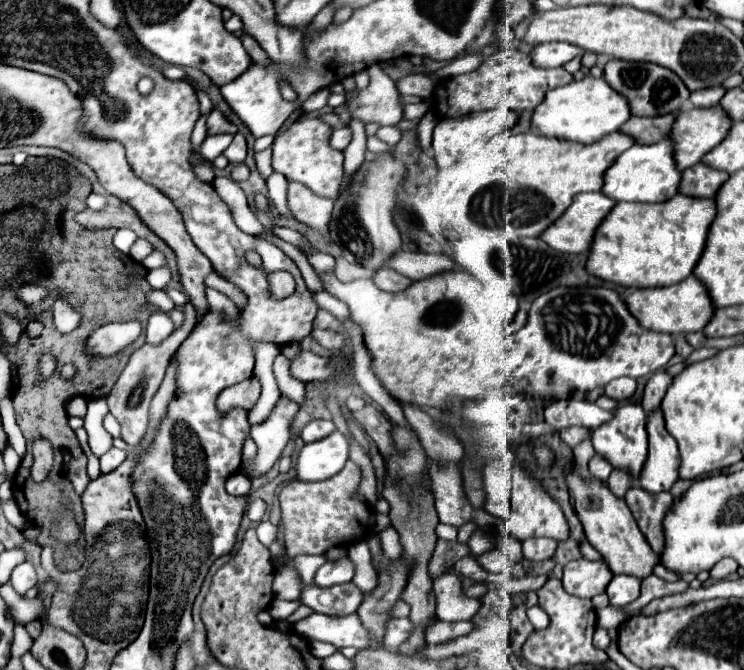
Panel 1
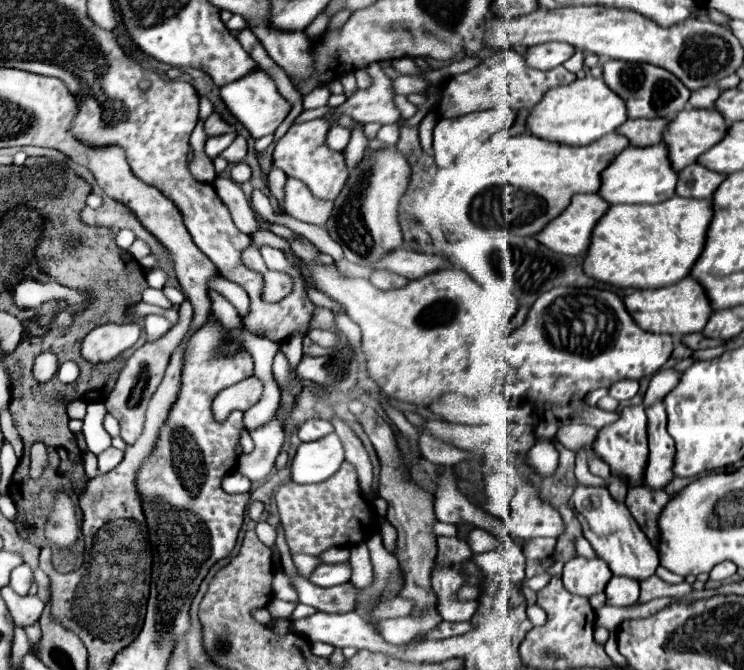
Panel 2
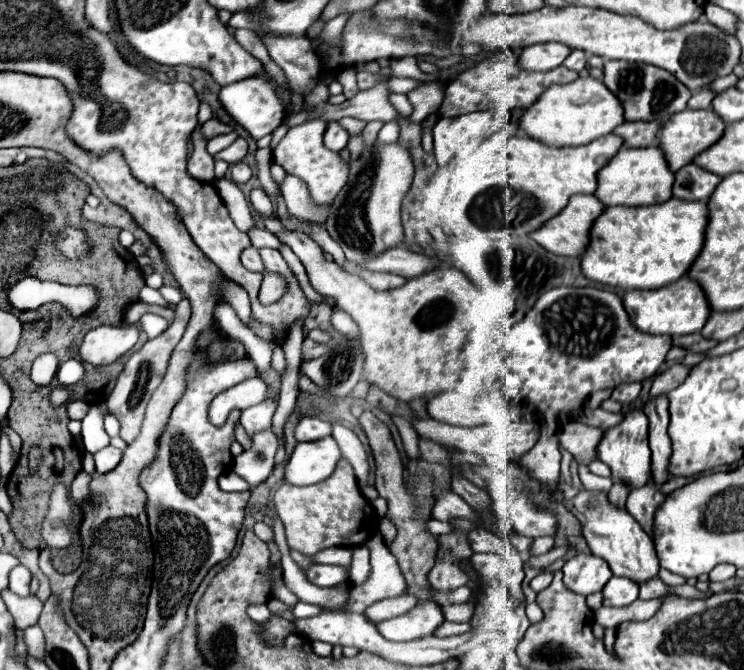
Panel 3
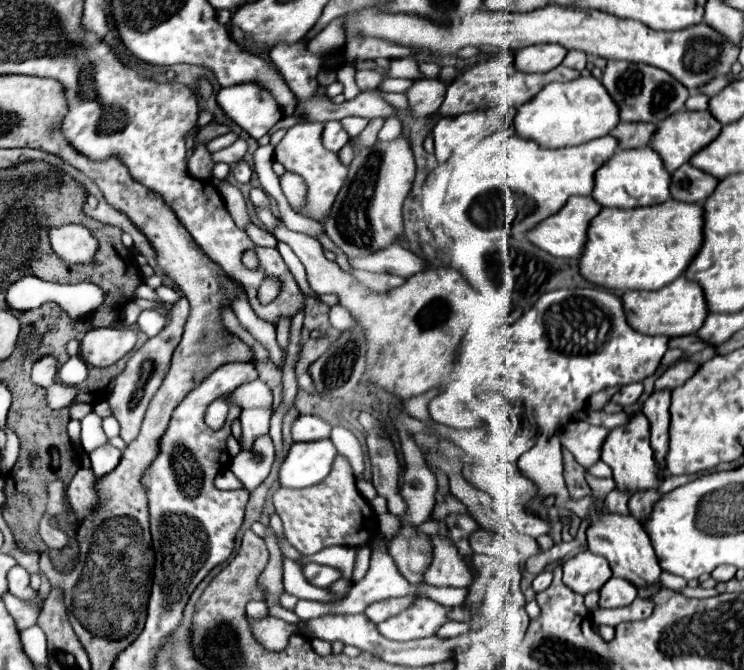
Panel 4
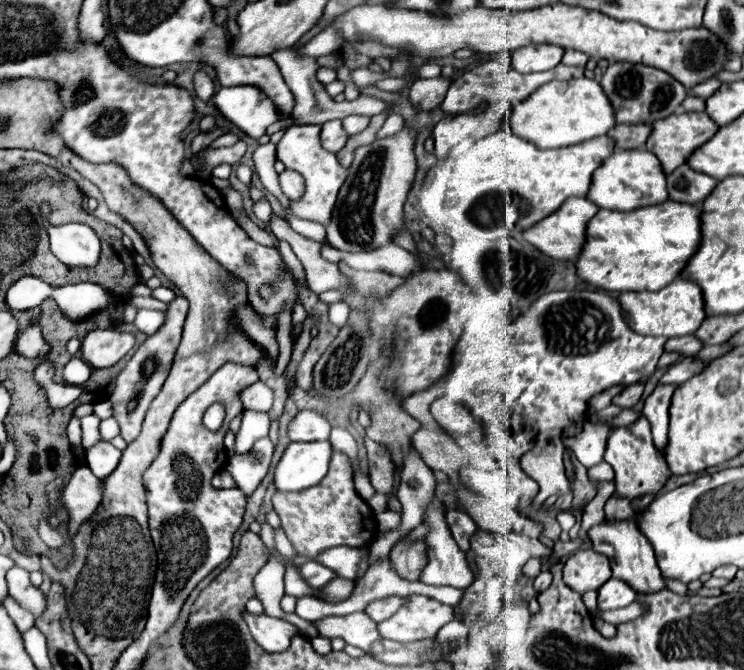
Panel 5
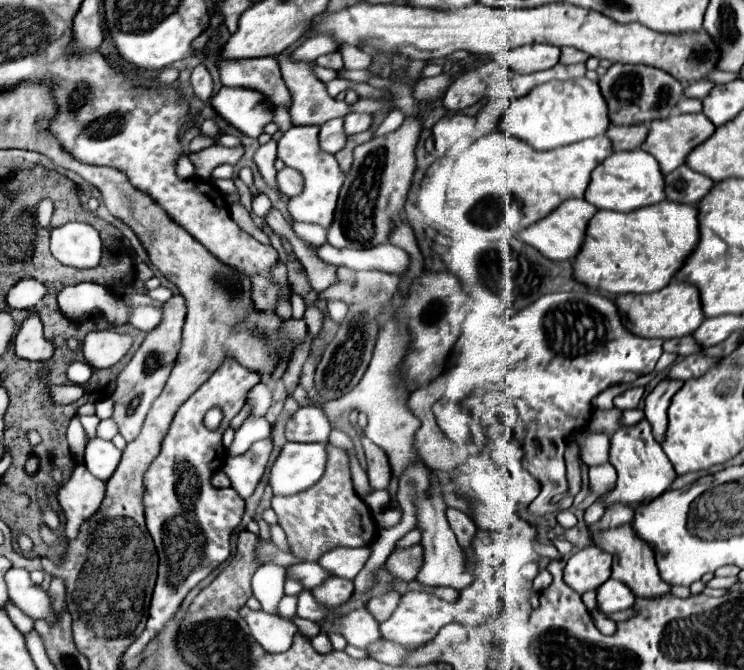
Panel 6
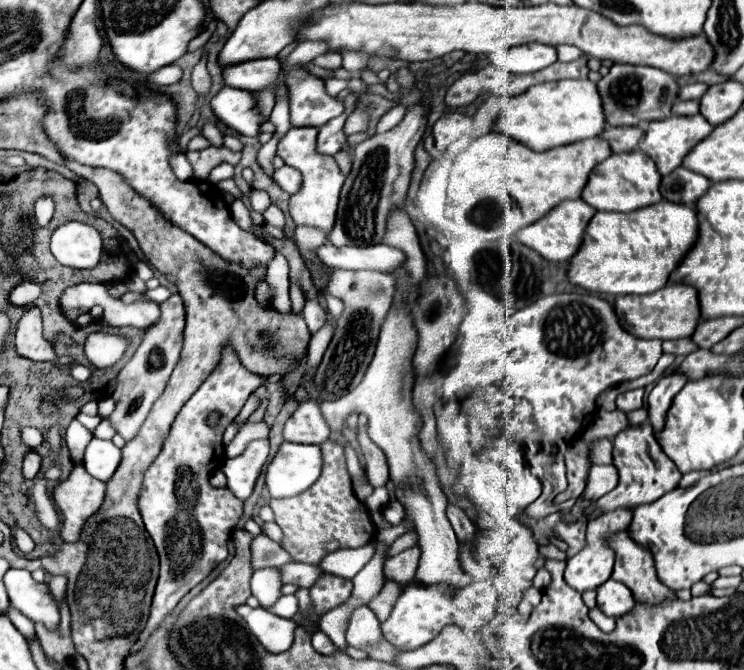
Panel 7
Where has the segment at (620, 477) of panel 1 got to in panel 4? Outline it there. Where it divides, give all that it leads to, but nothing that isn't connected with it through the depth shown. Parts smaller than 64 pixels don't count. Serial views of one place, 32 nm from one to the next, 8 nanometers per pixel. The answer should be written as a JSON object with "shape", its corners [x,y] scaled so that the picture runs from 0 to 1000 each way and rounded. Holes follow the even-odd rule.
{"shape":[[[823,731],[823,734],[817,737],[812,755],[815,755],[815,764],[817,764],[817,767],[847,770],[847,761],[844,761],[844,737],[839,737],[839,734]]]}

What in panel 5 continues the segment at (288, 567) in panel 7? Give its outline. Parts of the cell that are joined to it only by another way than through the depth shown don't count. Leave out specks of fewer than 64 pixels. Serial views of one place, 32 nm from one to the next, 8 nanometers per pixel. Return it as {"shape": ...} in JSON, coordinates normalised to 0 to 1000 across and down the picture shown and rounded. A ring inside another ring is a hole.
{"shape":[[[417,836],[417,839],[406,842],[406,845],[401,845],[401,857],[411,866],[411,872],[414,872],[417,878],[433,878],[438,869],[444,869],[446,863],[452,863],[452,857],[449,857],[446,851],[441,851],[441,848],[435,848],[435,845],[425,842],[422,836]]]}

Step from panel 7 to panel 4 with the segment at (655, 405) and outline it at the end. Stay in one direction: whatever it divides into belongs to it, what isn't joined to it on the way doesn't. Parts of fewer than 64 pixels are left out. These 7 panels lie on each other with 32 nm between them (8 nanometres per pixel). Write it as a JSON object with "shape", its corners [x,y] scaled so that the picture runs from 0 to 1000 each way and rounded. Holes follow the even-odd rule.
{"shape":[[[892,579],[892,585],[879,585],[866,600],[866,621],[874,627],[874,645],[876,645],[876,669],[882,675],[882,687],[892,693],[895,675],[898,675],[898,630],[901,630],[901,579]]]}

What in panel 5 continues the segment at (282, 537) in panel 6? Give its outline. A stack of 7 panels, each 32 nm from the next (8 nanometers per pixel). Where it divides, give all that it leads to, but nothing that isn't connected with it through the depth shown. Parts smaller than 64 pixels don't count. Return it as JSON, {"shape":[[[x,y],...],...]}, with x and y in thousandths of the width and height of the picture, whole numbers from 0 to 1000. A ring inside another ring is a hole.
{"shape":[[[378,788],[368,790],[368,799],[370,799],[370,812],[374,824],[387,831],[397,831],[399,828],[398,822],[390,812],[382,793]]]}

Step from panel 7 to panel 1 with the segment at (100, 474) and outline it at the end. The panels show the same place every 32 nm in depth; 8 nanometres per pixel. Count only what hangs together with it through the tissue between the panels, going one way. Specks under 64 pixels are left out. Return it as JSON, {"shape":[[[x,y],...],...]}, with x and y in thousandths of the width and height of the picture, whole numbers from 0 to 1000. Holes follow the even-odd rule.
{"shape":[[[148,669],[140,681],[134,681],[134,704],[142,707],[142,704],[151,704],[153,699],[159,699],[169,684],[169,675],[167,672],[159,672],[159,669]]]}

